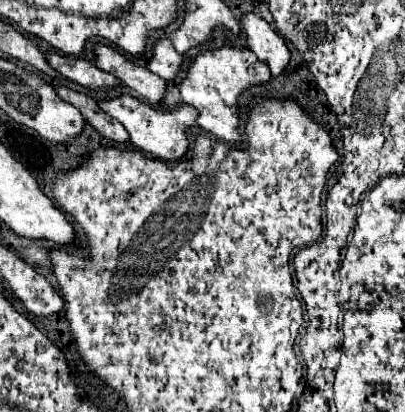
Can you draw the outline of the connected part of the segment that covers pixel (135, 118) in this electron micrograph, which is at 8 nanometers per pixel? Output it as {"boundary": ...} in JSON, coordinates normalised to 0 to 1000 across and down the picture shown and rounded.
{"boundary":[[[296,231],[296,235],[281,235],[281,240],[242,245],[242,260],[252,269],[272,274],[286,294],[296,294],[311,308],[311,318],[321,328],[321,347],[331,357],[341,357],[341,367],[370,371],[370,376],[380,376],[400,391],[430,391],[430,386],[444,386],[444,381],[459,376],[459,367],[464,367],[459,313],[484,303],[484,274],[489,269],[479,269],[479,260],[444,250],[430,265],[395,269],[380,255],[365,255],[365,250],[356,250],[356,245],[346,245],[326,231]]]}

